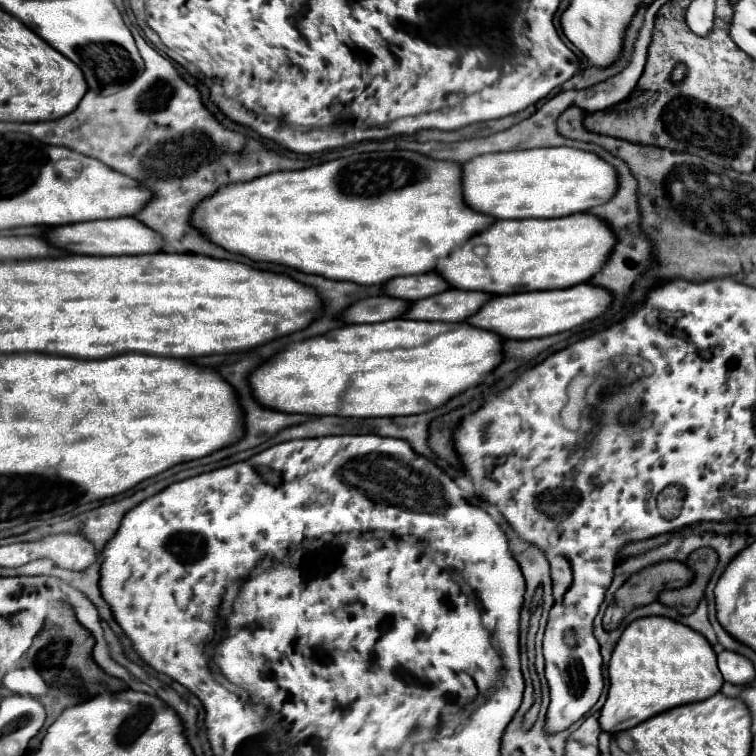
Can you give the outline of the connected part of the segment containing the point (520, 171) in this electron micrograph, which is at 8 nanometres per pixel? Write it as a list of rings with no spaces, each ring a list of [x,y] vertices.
[[[571,147],[487,153],[463,165],[465,203],[495,219],[565,217],[599,207],[619,189],[617,169],[591,151]]]

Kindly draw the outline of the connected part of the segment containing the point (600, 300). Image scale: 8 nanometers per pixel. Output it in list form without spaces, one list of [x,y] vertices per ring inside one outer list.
[[[581,283],[555,291],[527,291],[493,297],[489,303],[485,303],[485,307],[477,311],[477,315],[469,317],[467,323],[495,331],[505,339],[533,339],[569,331],[577,325],[593,321],[595,317],[603,315],[611,307],[611,303],[611,295],[605,295],[605,291],[597,291],[597,287],[589,287],[589,283]]]

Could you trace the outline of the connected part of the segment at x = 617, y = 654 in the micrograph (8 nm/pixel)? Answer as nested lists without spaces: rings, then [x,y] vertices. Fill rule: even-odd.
[[[639,617],[621,633],[609,661],[609,693],[601,709],[601,729],[619,733],[677,705],[715,695],[723,685],[711,643],[695,629],[669,617]]]

